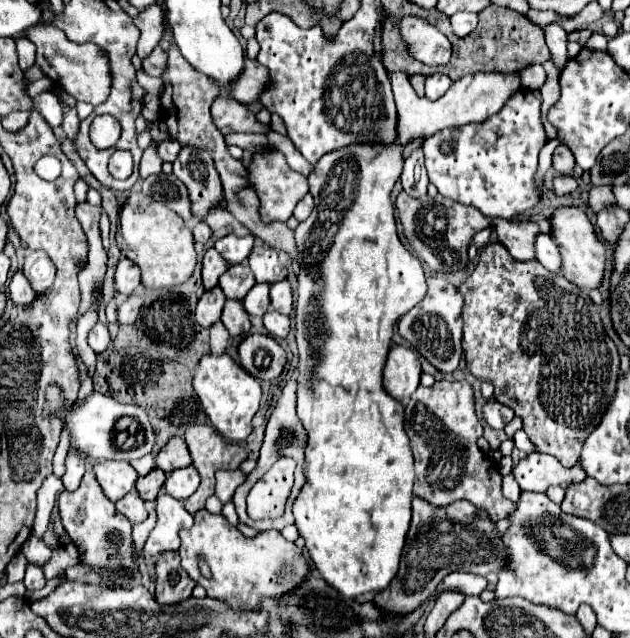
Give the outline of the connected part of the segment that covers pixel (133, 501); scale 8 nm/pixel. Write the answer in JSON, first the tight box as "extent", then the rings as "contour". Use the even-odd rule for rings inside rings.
{"extent":[117,489,147,523],"contour":[[[133,489],[131,493],[127,493],[125,497],[121,497],[117,503],[117,509],[131,521],[131,523],[139,523],[147,519],[147,509],[145,509],[145,501],[139,497],[139,493]]]}

